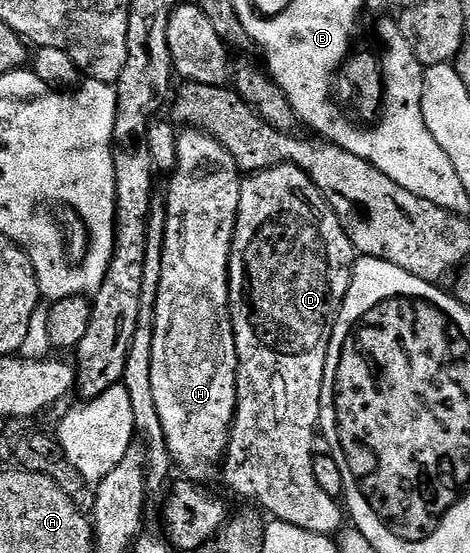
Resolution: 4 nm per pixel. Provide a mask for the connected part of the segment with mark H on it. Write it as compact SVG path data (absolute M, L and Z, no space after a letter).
M185 128L177 135L178 162L169 179L169 196L164 199L167 212L167 228L165 229L165 244L163 246L163 272L159 280L159 292L155 316L153 317L153 344L151 346L151 388L154 389L155 408L159 411L159 420L163 423L163 436L167 440L169 457L173 459L176 469L186 470L188 477L202 480L209 474L213 465L222 461L229 447L229 432L233 429L233 414L237 411L237 349L235 348L235 332L233 317L229 314L229 257L233 233L239 212L239 196L241 195L242 171L237 169L233 153L219 140L206 134L200 128Z

